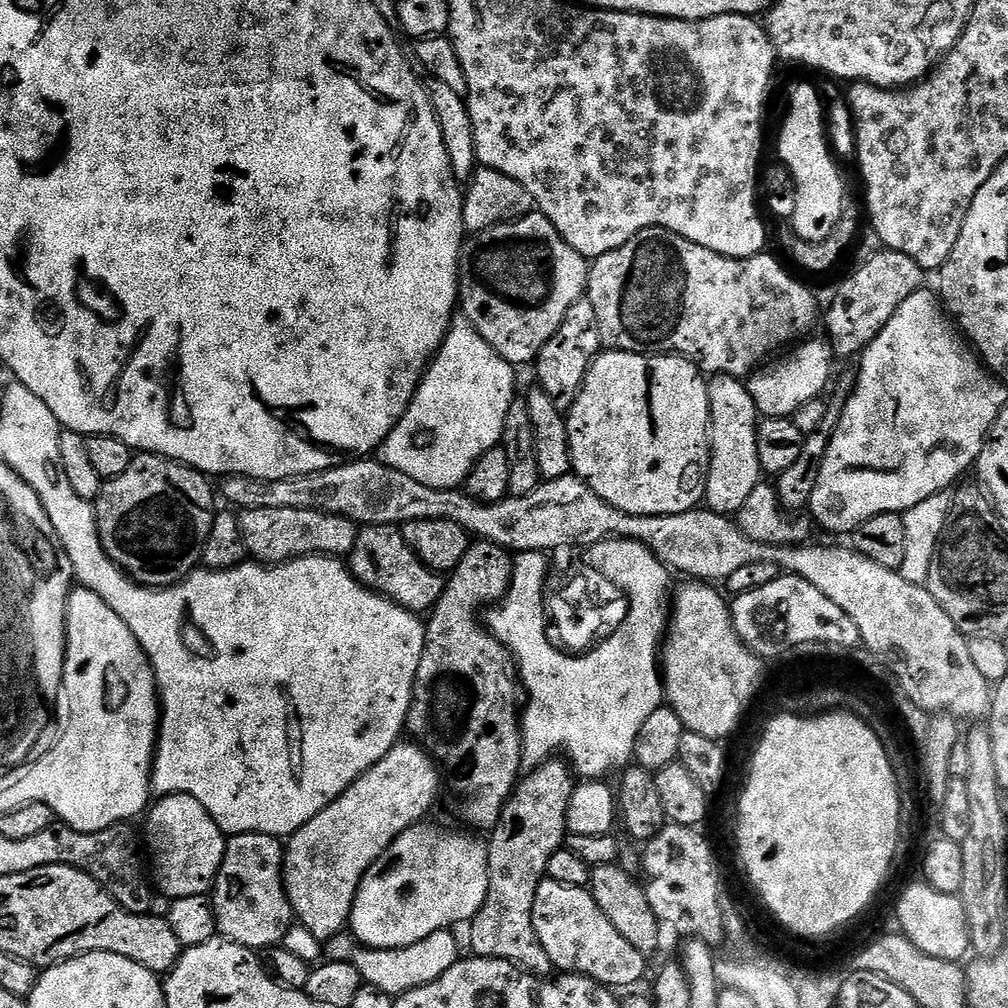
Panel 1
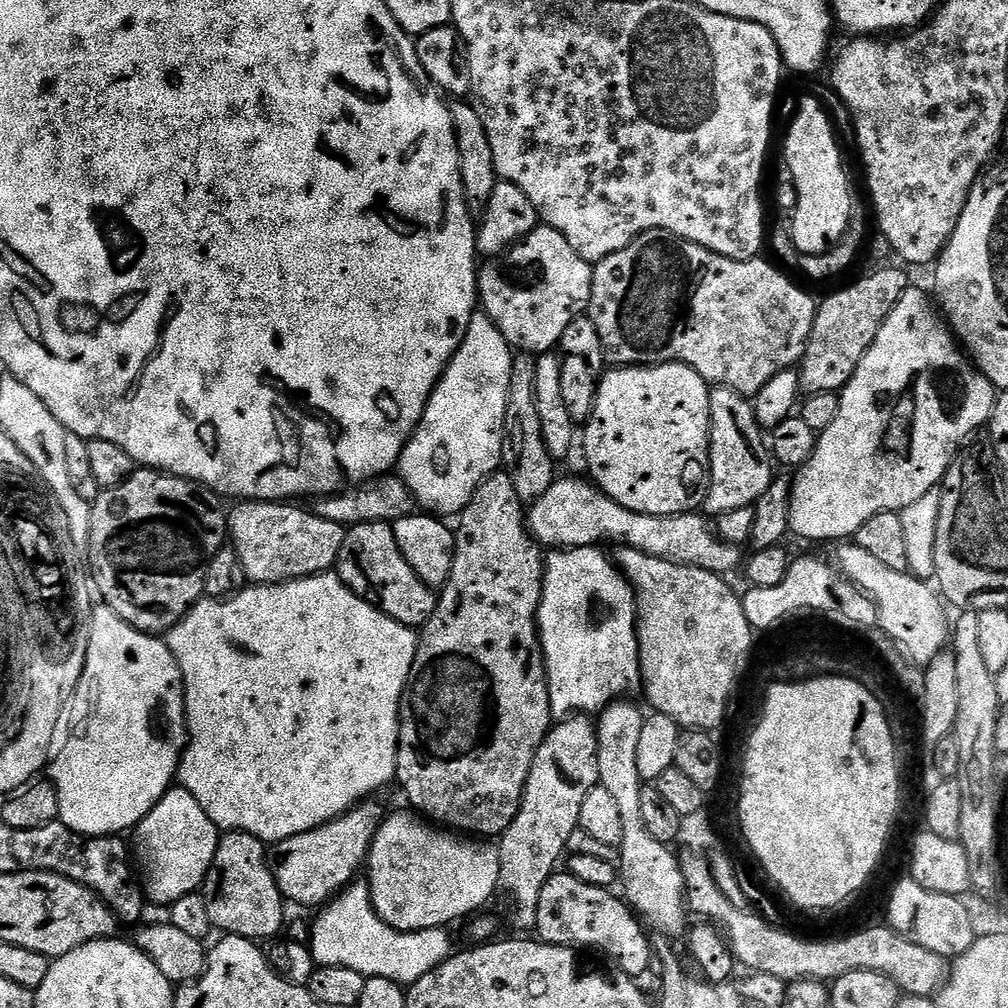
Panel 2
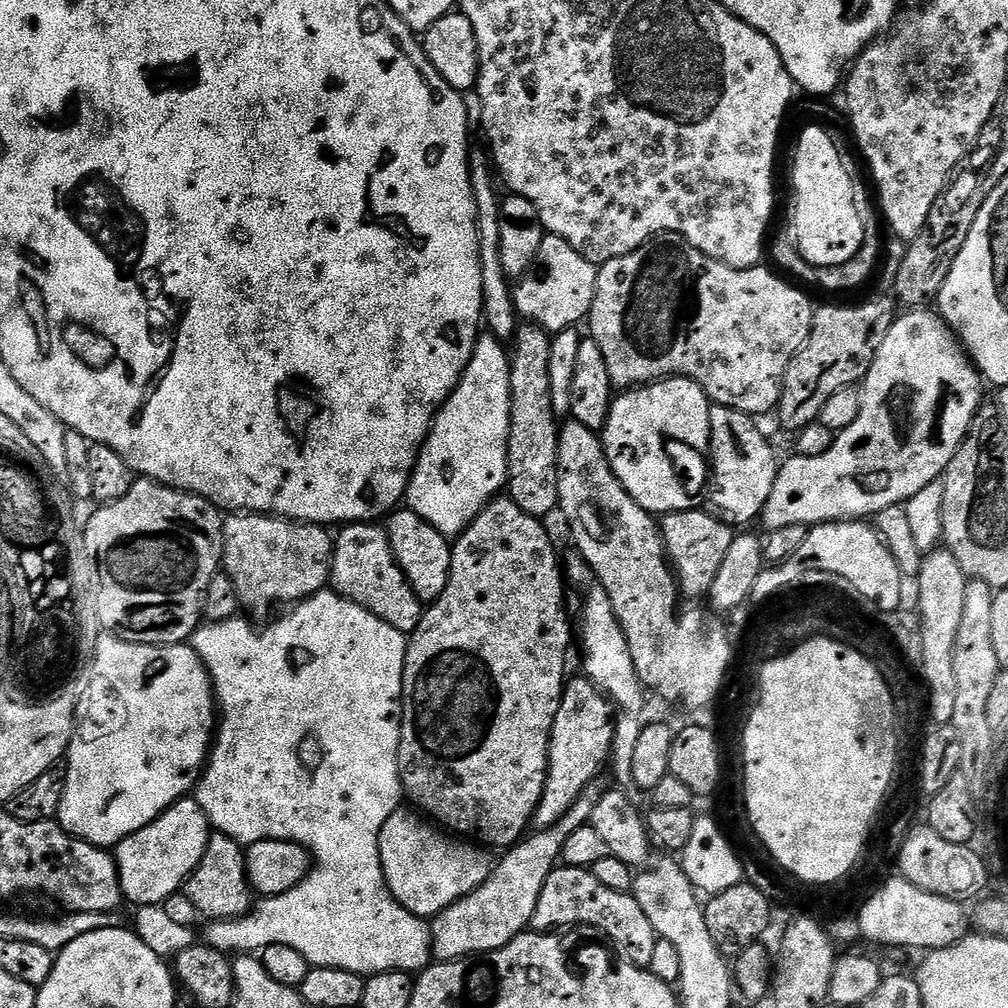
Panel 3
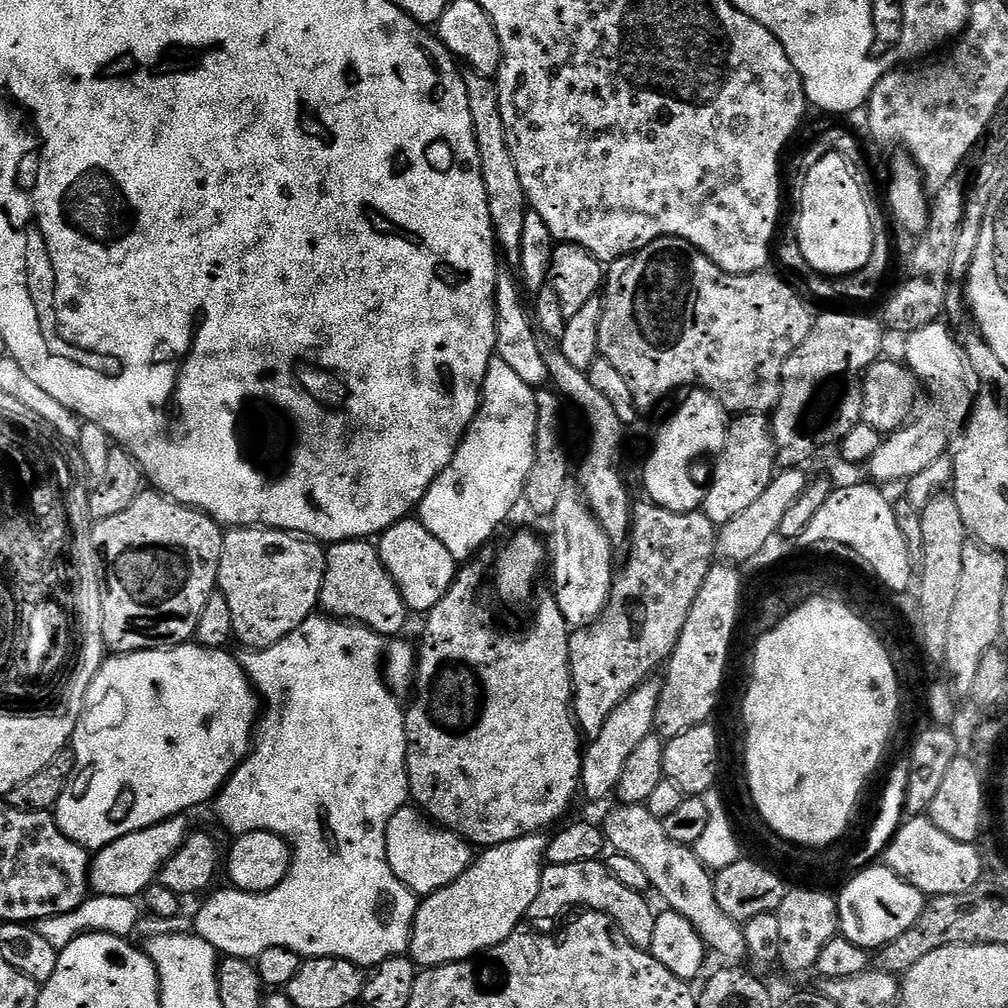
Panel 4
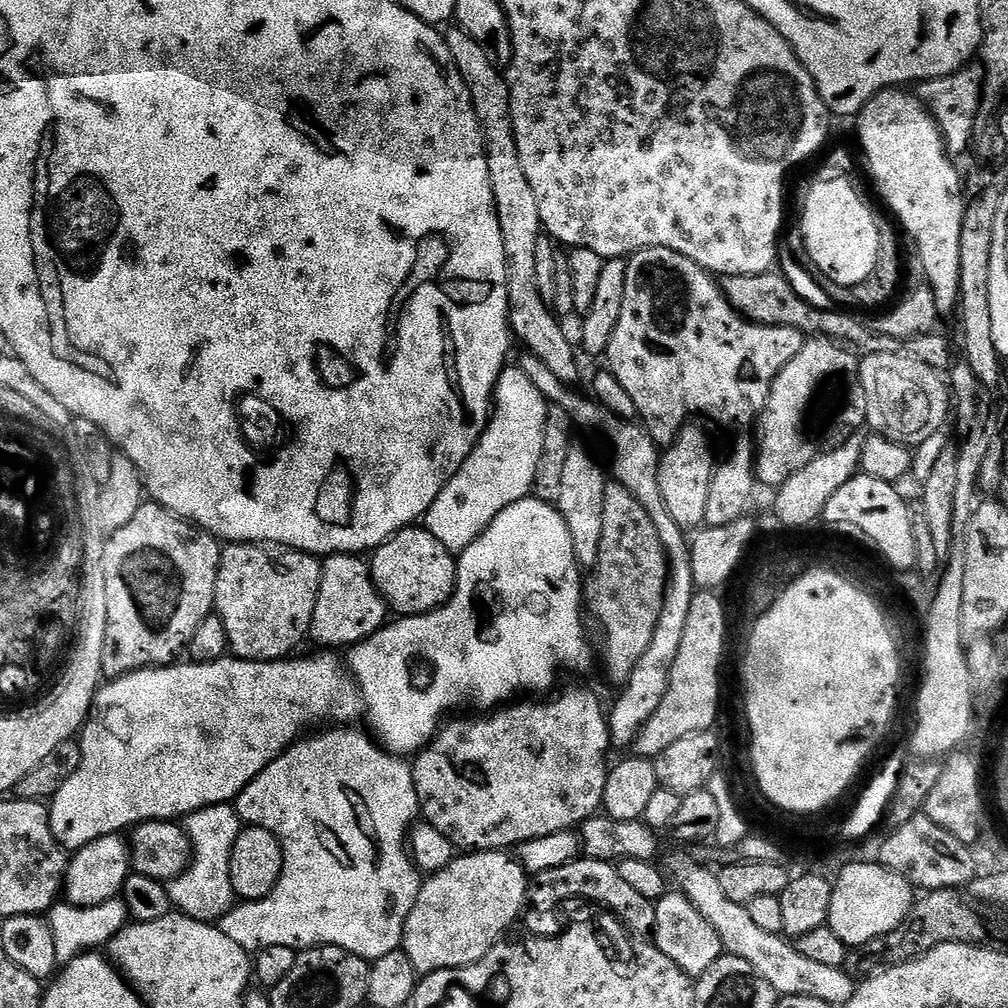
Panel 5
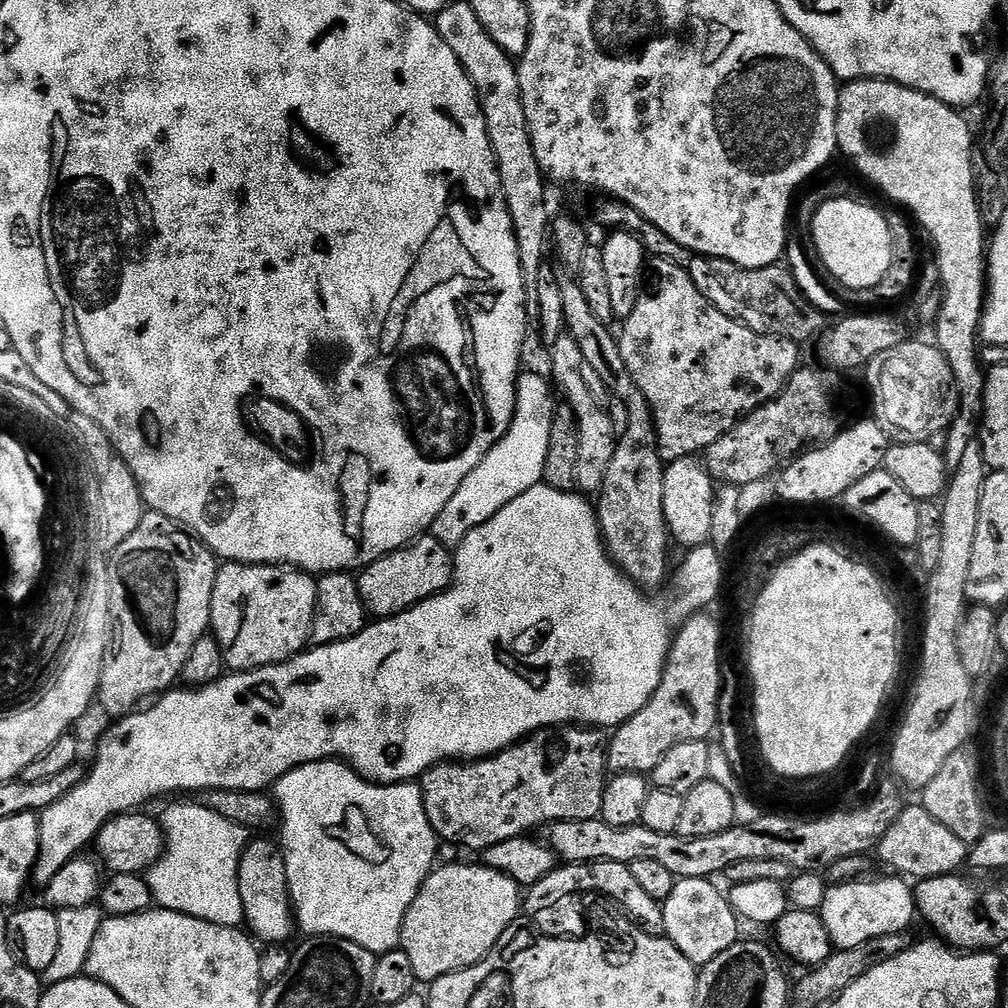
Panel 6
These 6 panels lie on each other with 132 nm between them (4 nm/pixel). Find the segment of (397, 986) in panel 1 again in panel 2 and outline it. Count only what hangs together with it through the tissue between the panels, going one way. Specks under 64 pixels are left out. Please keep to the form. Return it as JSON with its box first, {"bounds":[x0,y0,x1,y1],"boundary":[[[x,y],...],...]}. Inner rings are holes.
{"bounds":[310,882,453,986],"boundary":[[[353,882],[340,893],[332,897],[315,913],[316,921],[310,924],[310,947],[312,959],[321,968],[326,966],[346,966],[350,970],[358,970],[364,977],[390,978],[402,986],[411,986],[422,978],[422,974],[430,974],[441,962],[453,955],[452,940],[444,928],[431,928],[421,932],[399,932],[390,927],[374,910],[372,896],[368,893],[367,883]]]}

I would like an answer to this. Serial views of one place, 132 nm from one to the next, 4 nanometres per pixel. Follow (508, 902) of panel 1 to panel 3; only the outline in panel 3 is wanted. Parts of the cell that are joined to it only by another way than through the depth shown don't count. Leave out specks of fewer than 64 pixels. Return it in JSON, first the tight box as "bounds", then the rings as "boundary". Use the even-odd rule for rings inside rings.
{"bounds":[532,674,614,829],"boundary":[[[577,674],[576,677],[569,679],[567,683],[564,685],[564,693],[562,694],[562,698],[560,699],[560,705],[558,706],[558,714],[554,718],[554,726],[552,727],[552,733],[550,734],[550,742],[548,743],[548,777],[546,778],[546,786],[544,787],[544,793],[542,794],[542,798],[538,802],[538,806],[536,807],[536,813],[532,815],[532,824],[535,825],[537,829],[549,828],[550,826],[554,826],[557,824],[562,817],[568,813],[570,806],[574,804],[580,797],[583,792],[587,792],[588,788],[591,784],[597,779],[596,776],[600,771],[605,770],[606,765],[609,763],[610,755],[609,751],[612,747],[612,731],[613,731],[613,721],[614,721],[614,708],[610,703],[607,696],[597,692],[596,687],[592,685],[591,680],[588,679],[587,676],[583,674]]]}

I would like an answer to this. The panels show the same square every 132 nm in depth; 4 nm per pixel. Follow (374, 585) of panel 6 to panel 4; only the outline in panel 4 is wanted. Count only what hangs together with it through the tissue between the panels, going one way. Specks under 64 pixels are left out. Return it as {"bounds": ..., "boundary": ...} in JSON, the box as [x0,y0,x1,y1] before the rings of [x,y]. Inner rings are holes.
{"bounds":[378,519,458,613],"boundary":[[[419,519],[400,520],[379,537],[378,547],[390,578],[394,578],[406,606],[413,613],[430,613],[446,598],[456,580],[458,562],[450,550],[446,550],[446,546],[442,546],[442,542],[438,542],[438,538],[424,528]]]}

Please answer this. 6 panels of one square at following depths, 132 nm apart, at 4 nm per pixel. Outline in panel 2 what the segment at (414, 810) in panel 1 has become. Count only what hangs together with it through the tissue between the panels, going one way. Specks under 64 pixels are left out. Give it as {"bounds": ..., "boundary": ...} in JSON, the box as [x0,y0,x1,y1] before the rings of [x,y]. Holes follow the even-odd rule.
{"bounds":[270,802,386,910],"boundary":[[[361,802],[338,820],[331,820],[309,832],[294,834],[274,845],[270,852],[274,861],[272,877],[285,901],[292,903],[293,900],[316,910],[353,883],[356,871],[365,867],[372,840],[386,815],[385,809],[372,803],[376,802]]]}

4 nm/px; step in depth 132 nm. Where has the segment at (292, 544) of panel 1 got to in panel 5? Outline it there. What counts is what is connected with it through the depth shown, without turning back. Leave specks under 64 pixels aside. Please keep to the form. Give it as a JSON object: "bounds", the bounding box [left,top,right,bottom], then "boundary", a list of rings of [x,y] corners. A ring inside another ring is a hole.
{"bounds":[215,543,322,660],"boundary":[[[229,543],[227,547],[221,551],[220,565],[218,566],[218,582],[216,583],[216,607],[215,615],[222,618],[222,626],[226,626],[226,634],[228,635],[228,647],[233,657],[242,660],[282,660],[293,655],[292,652],[299,646],[303,640],[306,640],[308,631],[312,625],[314,618],[314,602],[318,602],[318,586],[322,578],[322,570],[320,569],[321,561],[315,556],[311,556],[309,552],[299,552],[293,548],[282,548],[271,544],[233,544]]]}

